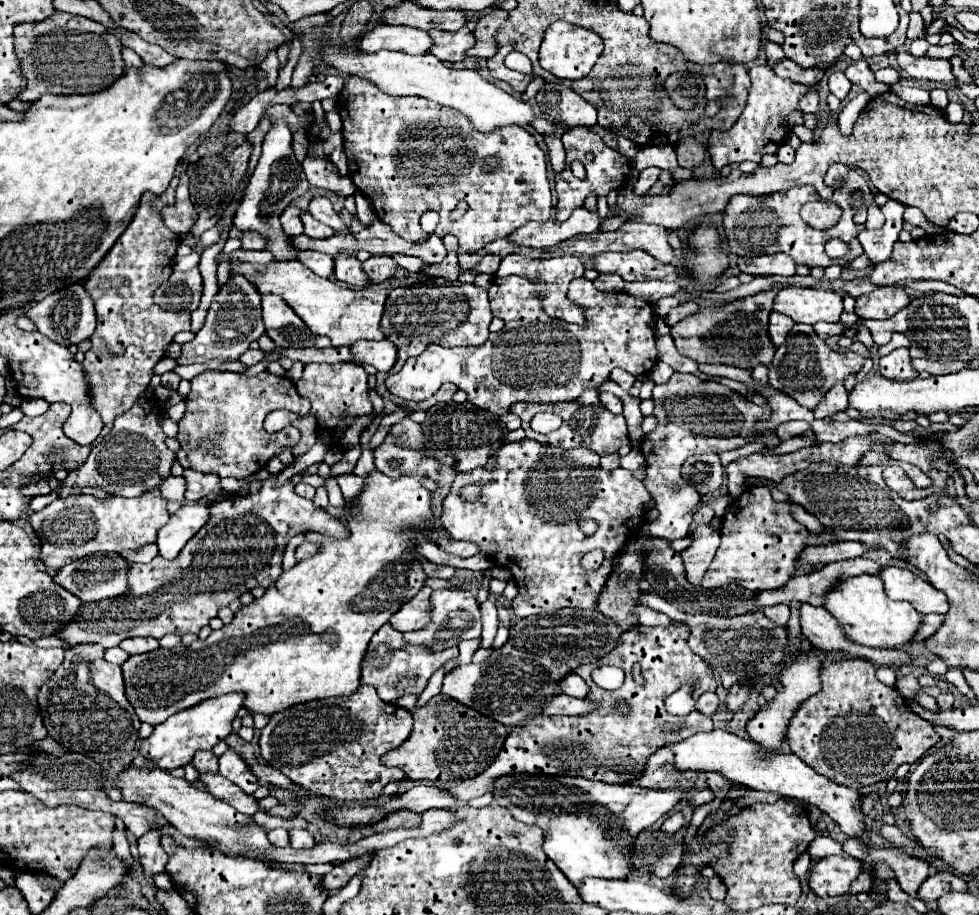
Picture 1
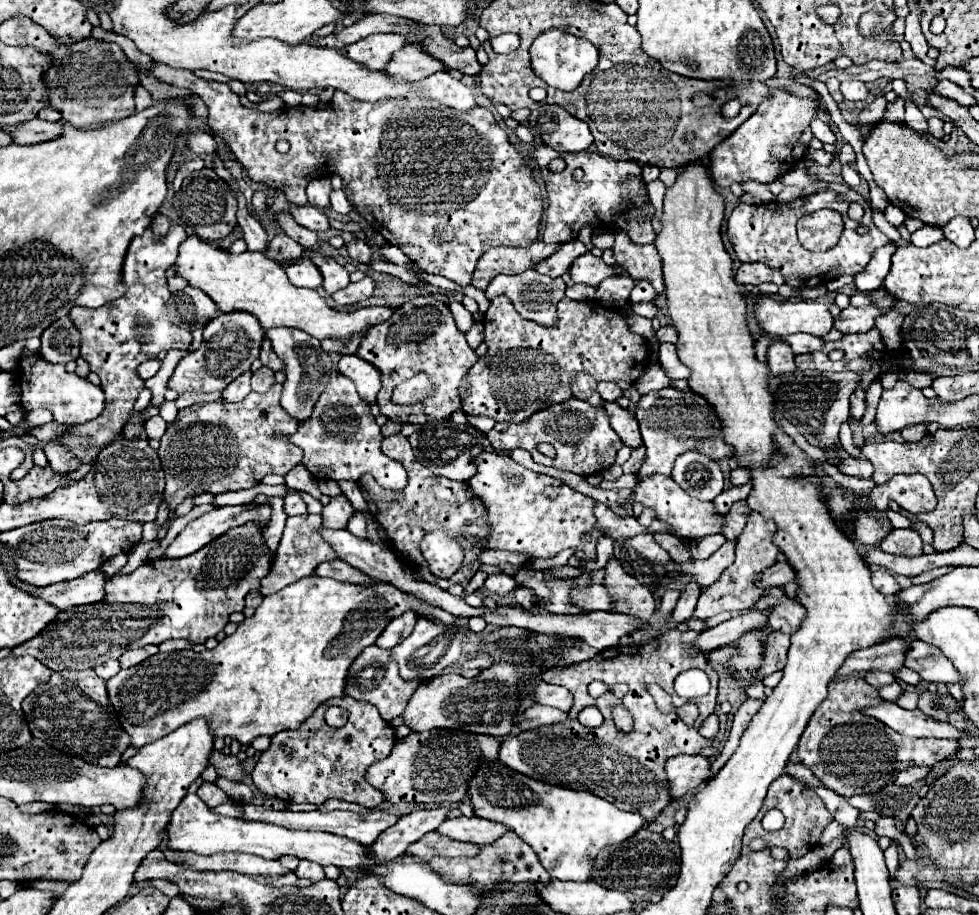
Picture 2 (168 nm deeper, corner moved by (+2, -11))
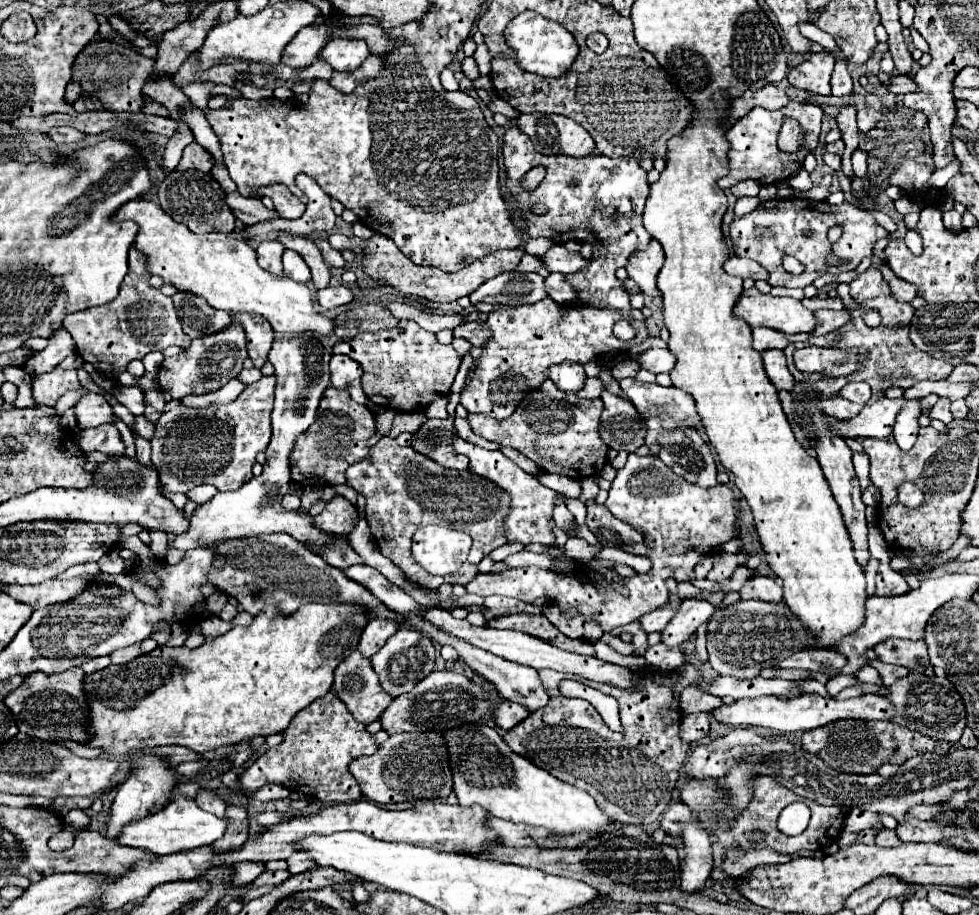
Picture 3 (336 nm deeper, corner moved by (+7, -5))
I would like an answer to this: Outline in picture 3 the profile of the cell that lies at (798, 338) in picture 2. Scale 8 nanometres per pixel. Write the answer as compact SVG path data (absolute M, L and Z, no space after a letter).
M752 328L752 348L758 352L770 350L770 348L778 348L784 350L788 346L788 338L778 332L778 330L770 330L770 328Z

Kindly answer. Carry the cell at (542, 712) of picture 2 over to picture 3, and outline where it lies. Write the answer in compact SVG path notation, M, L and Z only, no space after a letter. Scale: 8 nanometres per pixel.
M502 702L494 708L494 714L492 714L492 720L496 722L498 728L502 730L510 730L514 728L516 724L520 724L524 718L528 716L528 710L520 704L514 704L514 702Z

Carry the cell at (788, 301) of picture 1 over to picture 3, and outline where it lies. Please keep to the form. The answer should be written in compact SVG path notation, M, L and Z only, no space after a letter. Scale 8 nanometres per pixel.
M756 288L744 290L734 304L734 316L742 318L748 326L766 326L784 334L812 332L816 326L814 312L804 308L794 298L774 298L760 294Z

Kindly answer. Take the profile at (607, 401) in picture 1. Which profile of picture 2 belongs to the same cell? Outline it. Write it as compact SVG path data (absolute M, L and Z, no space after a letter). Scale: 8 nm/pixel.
M607 402L605 410L607 410L607 416L611 420L611 428L619 434L619 438L627 446L637 448L637 446L643 444L641 434L639 434L639 424L625 408L621 408L617 402Z

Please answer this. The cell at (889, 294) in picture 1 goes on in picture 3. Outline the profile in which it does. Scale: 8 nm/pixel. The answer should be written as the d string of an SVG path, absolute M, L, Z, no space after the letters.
M818 310L814 316L818 318L818 326L814 326L814 330L810 332L812 336L824 336L832 330L838 330L850 320L846 310Z

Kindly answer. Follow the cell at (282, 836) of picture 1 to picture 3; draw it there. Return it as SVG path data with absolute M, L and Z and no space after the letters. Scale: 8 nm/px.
M302 852L292 854L288 860L288 872L290 874L302 874L302 872L314 870L314 868L318 868L318 864L308 854L302 854Z

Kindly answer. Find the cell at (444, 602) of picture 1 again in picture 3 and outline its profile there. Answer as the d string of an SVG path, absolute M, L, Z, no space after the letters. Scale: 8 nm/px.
M402 626L394 636L388 638L388 642L370 658L374 672L378 674L382 688L386 688L386 692L390 692L394 698L412 690L422 678L426 678L432 670L434 670L434 646L430 640L422 638L418 642L418 630Z

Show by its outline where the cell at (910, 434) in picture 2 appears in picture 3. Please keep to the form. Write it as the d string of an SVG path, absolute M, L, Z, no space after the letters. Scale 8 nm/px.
M906 402L906 406L898 412L896 424L894 424L894 438L896 444L902 450L910 450L916 442L918 436L918 418L920 418L922 410L918 408L918 402Z

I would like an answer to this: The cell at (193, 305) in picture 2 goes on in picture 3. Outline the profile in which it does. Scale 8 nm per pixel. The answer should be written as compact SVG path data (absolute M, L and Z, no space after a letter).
M176 292L172 298L182 328L190 338L216 334L218 330L230 326L230 316L222 310L214 310L200 296L194 296L190 292Z

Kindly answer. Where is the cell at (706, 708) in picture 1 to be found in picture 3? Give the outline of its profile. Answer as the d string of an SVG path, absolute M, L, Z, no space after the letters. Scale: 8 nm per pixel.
M706 712L688 714L680 722L680 738L688 744L700 742L704 736L708 736L708 730L710 730L710 722L708 722Z

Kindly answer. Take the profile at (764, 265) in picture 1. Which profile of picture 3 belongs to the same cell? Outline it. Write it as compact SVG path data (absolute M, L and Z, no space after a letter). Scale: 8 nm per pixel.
M732 256L724 264L724 270L730 276L738 276L738 278L752 278L752 280L766 280L768 278L768 272L758 262L746 260L746 258L738 258L738 256Z

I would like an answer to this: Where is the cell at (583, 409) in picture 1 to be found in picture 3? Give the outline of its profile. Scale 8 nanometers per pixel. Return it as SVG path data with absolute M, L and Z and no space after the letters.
M542 382L538 390L526 394L518 404L518 410L498 422L482 414L468 414L470 428L474 434L498 442L500 446L510 446L522 452L526 458L534 460L544 472L568 476L574 480L584 480L602 472L606 464L608 446L598 438L598 424L602 414L602 400L582 400L576 394L566 394L554 386L554 382Z

